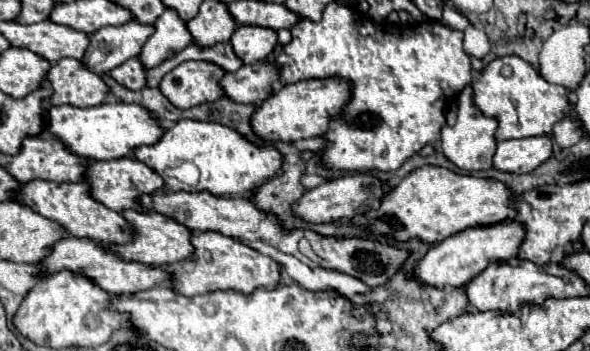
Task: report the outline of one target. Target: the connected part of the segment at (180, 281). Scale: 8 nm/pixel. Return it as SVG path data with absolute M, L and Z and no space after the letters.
M199 232L193 234L191 242L195 244L195 254L189 260L181 260L177 264L165 266L171 268L173 278L169 280L171 288L183 292L185 296L201 296L215 290L235 290L241 294L253 294L257 288L279 288L281 266L277 260L249 248L247 244L219 234L219 232Z

